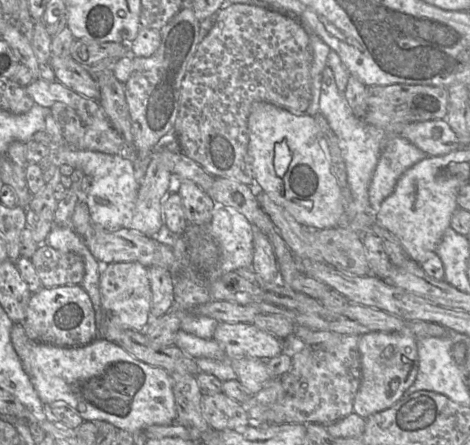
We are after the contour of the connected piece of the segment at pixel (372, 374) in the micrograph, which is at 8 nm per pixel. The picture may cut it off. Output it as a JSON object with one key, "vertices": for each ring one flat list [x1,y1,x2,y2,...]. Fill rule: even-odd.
{"vertices":[[370,332,358,336,361,382,353,401,353,412,367,419,391,407,412,385,418,373,416,339,401,332]]}

